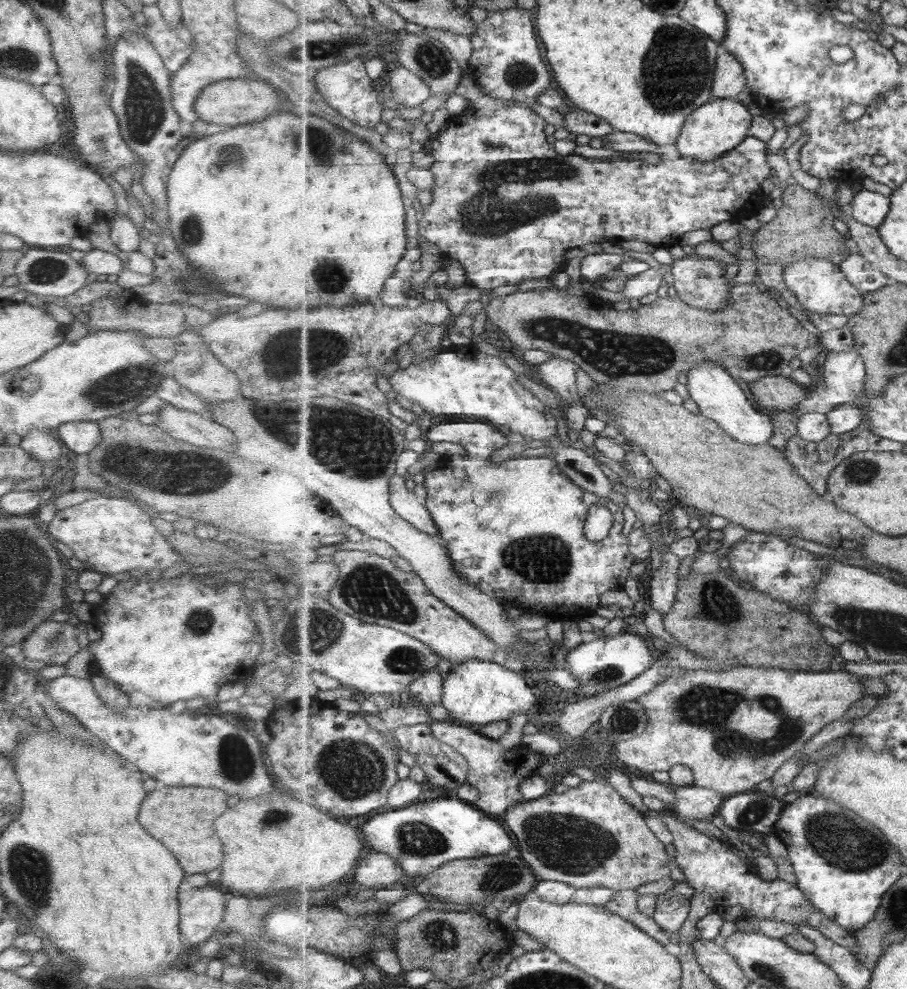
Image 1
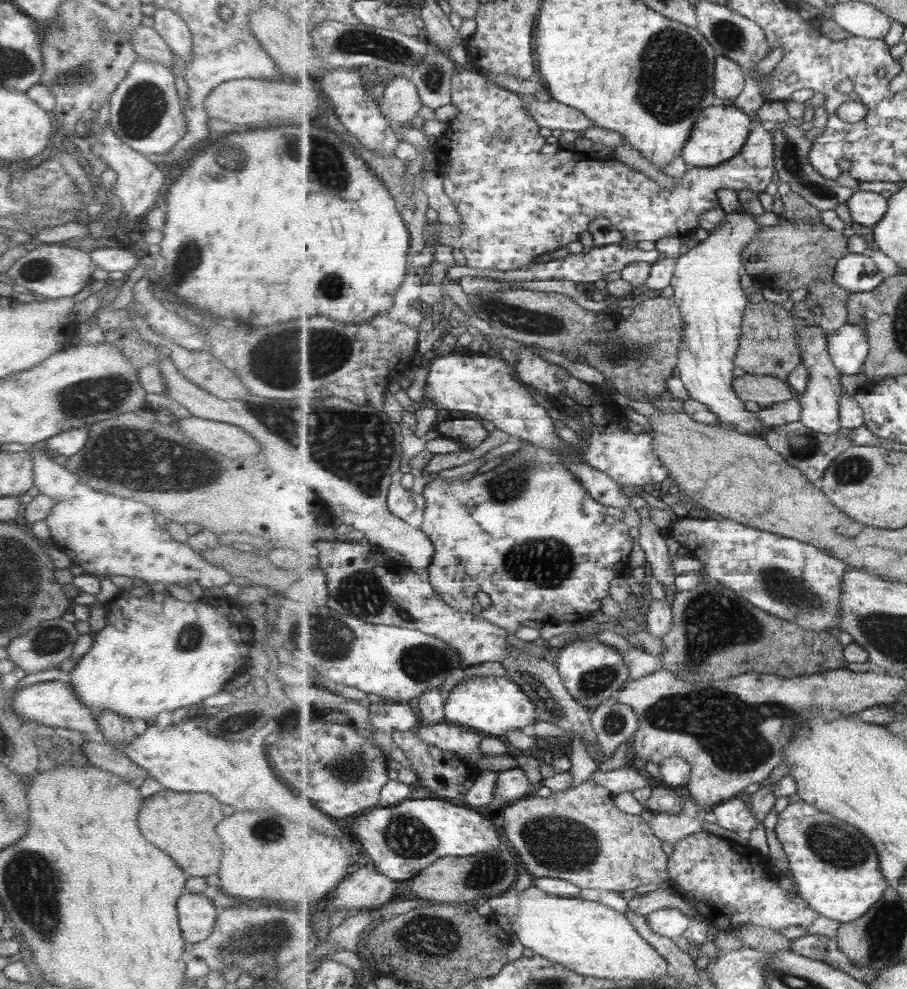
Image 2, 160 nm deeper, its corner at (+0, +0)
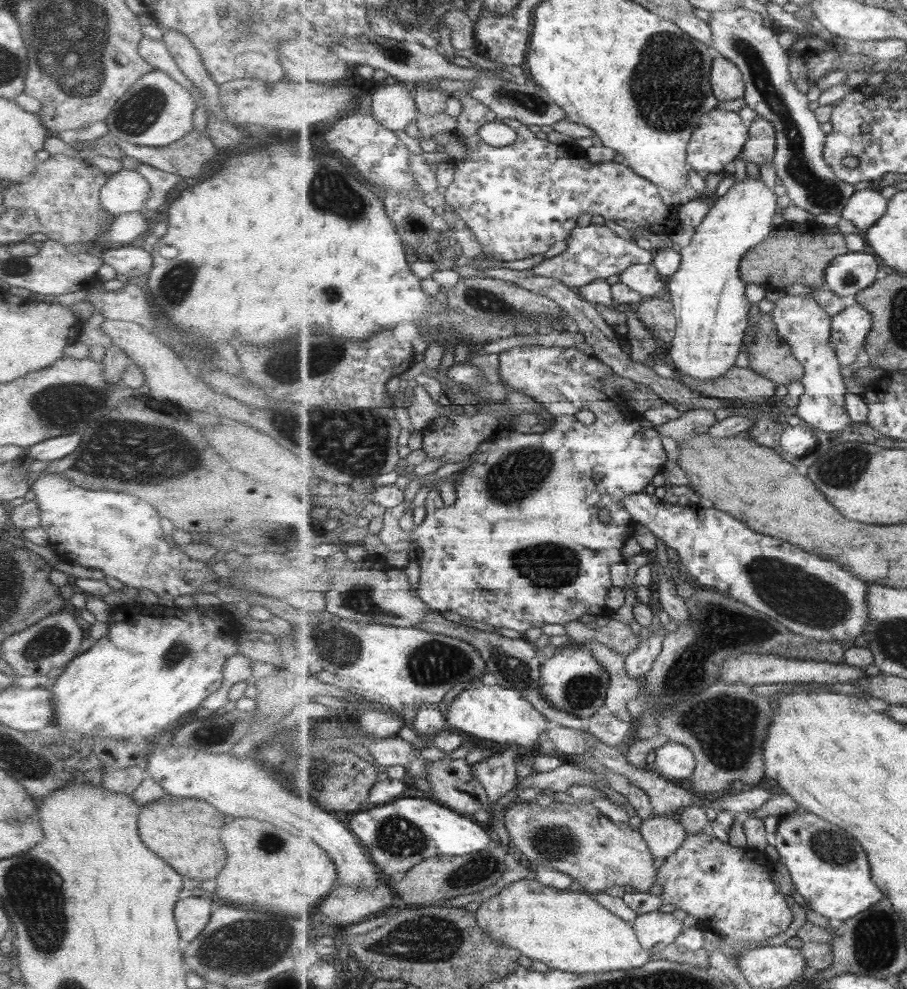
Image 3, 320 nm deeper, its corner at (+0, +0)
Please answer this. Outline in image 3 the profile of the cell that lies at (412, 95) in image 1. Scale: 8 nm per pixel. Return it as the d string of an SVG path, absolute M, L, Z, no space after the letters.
M385 81L370 98L371 113L385 128L403 130L419 114L415 91L408 84Z

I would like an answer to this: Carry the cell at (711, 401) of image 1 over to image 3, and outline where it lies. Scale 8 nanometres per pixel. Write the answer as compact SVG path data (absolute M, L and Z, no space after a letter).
M745 177L733 184L727 193L716 199L705 220L696 227L693 242L683 247L680 252L682 264L679 271L666 282L678 321L676 336L667 354L677 370L689 374L693 380L719 380L737 362L745 340L745 330L749 328L748 318L751 312L751 302L745 296L746 283L741 277L740 266L744 257L757 247L759 242L767 240L771 230L775 228L773 218L778 214L777 198L779 196L773 192L773 187L769 188L760 177Z

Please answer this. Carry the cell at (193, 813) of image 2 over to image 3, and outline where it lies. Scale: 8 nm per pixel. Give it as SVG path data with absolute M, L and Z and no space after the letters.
M164 795L139 807L136 826L140 841L149 851L161 856L161 860L183 878L213 880L224 864L226 855L217 838L217 832L223 826L223 816L205 801Z

